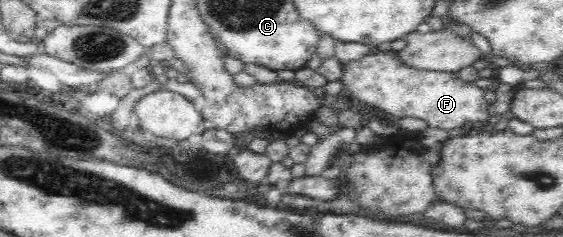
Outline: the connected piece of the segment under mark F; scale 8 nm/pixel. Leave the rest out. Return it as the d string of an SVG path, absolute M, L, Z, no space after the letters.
M393 51L377 55L371 53L359 61L344 63L343 69L345 72L341 81L349 89L349 93L359 101L389 113L391 117L423 119L428 127L451 131L474 121L487 124L490 116L487 114L490 103L483 98L486 90L463 82L457 72L425 71L407 67Z

